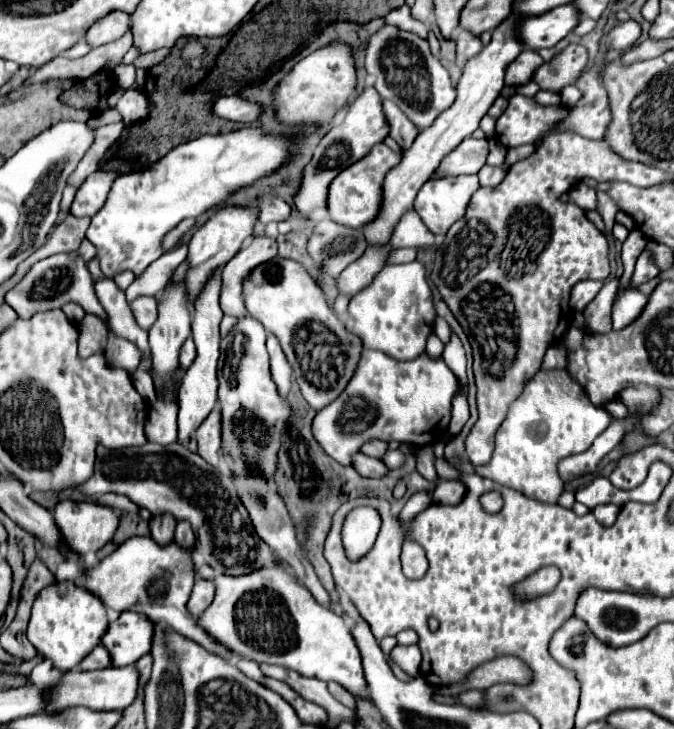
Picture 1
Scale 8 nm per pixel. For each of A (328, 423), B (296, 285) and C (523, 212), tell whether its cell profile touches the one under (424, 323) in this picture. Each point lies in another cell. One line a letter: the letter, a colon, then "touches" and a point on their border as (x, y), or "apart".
A: touches (391, 356)
B: touches (354, 334)
C: touches (428, 279)

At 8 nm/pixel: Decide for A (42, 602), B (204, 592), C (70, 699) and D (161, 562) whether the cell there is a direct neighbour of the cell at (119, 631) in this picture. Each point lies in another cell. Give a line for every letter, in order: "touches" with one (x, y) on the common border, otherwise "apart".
A: touches (103, 634)
B: apart
C: touches (121, 666)
D: touches (140, 614)

